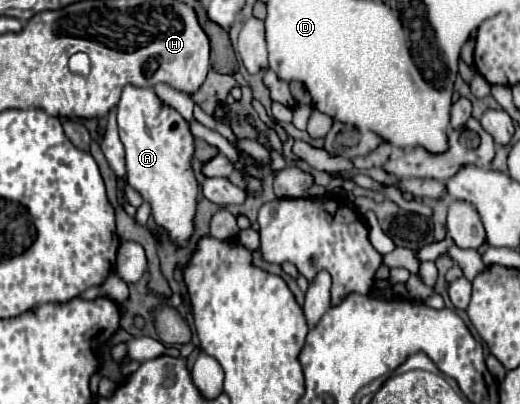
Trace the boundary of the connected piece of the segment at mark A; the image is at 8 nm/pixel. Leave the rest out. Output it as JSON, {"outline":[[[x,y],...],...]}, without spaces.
{"outline":[[[128,84],[116,106],[120,140],[126,150],[126,182],[142,194],[152,206],[152,216],[178,246],[186,246],[192,236],[192,218],[196,212],[198,182],[190,170],[194,154],[194,138],[188,122],[154,94],[152,88]]]}

